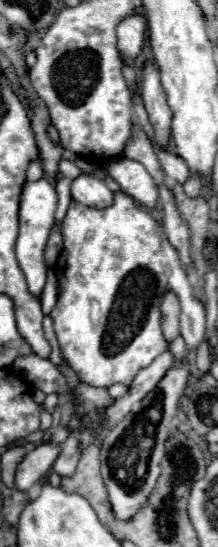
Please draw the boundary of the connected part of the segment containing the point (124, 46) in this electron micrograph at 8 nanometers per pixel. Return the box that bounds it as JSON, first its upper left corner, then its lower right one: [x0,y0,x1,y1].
[116,16,146,58]

